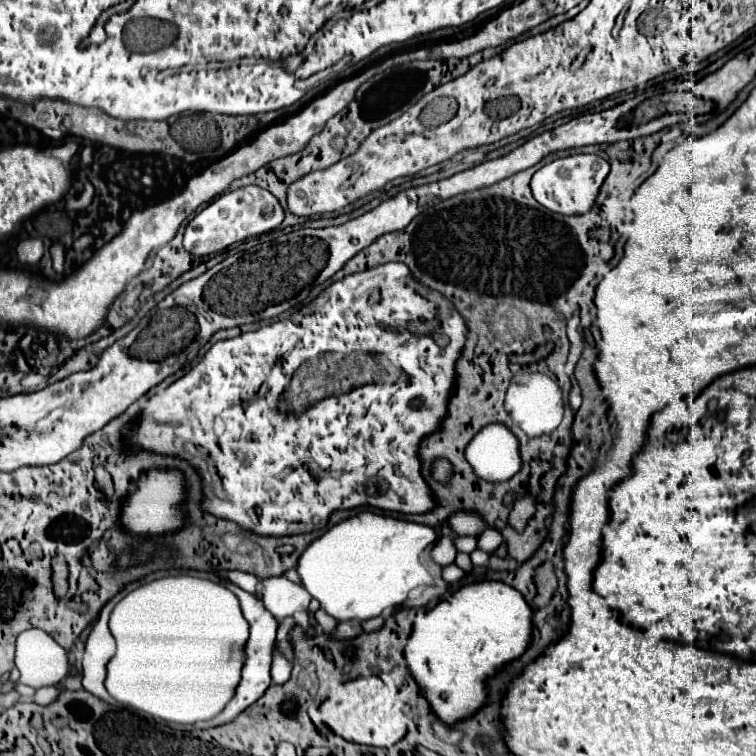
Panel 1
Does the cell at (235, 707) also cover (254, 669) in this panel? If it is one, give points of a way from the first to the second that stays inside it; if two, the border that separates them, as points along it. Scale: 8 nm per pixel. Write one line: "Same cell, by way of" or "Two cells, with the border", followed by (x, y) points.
Same cell, by way of (239, 700), (245, 690)

